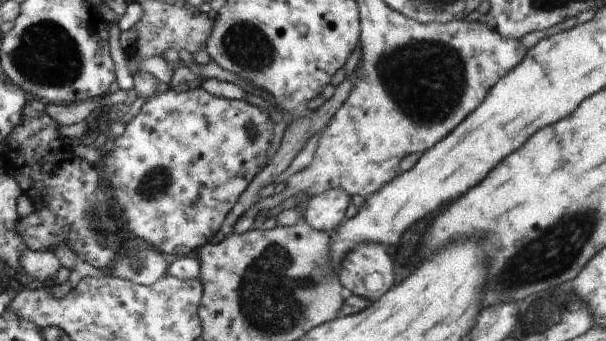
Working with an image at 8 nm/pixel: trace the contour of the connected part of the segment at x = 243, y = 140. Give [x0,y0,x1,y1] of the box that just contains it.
[99,87,273,258]

